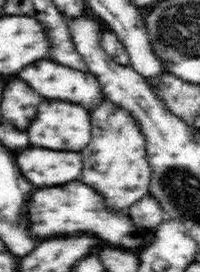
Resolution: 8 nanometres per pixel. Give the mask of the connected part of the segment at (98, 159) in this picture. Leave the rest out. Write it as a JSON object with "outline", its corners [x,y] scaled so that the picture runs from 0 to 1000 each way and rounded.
{"outline":[[[520,342],[505,379],[470,393],[450,423],[465,518],[405,555],[425,563],[425,636],[405,643],[405,665],[425,680],[525,695],[525,710],[545,710],[545,739],[565,739],[555,768],[635,772],[750,710],[765,629],[740,592],[725,489],[705,485],[680,430],[645,401],[520,357]]]}

